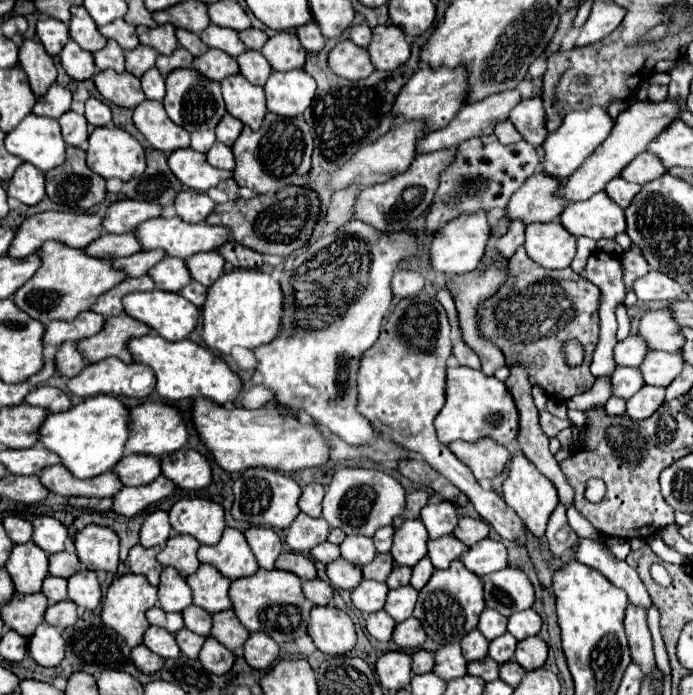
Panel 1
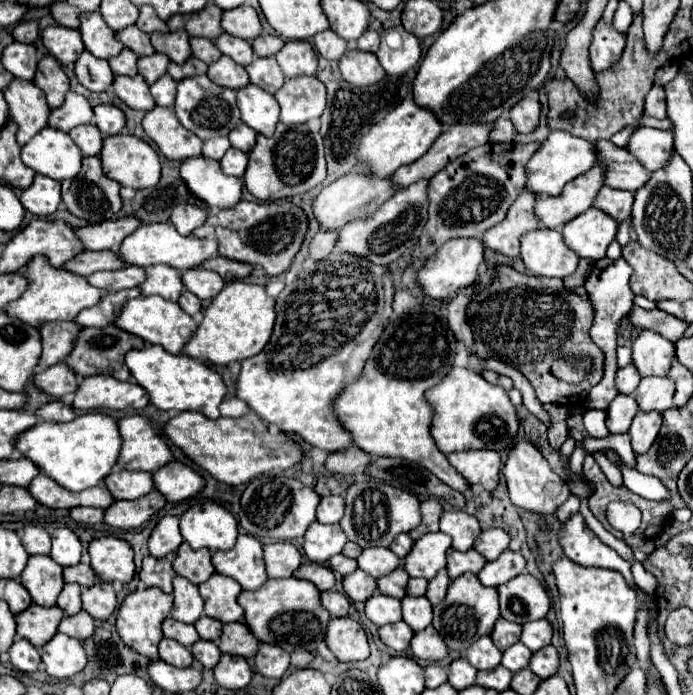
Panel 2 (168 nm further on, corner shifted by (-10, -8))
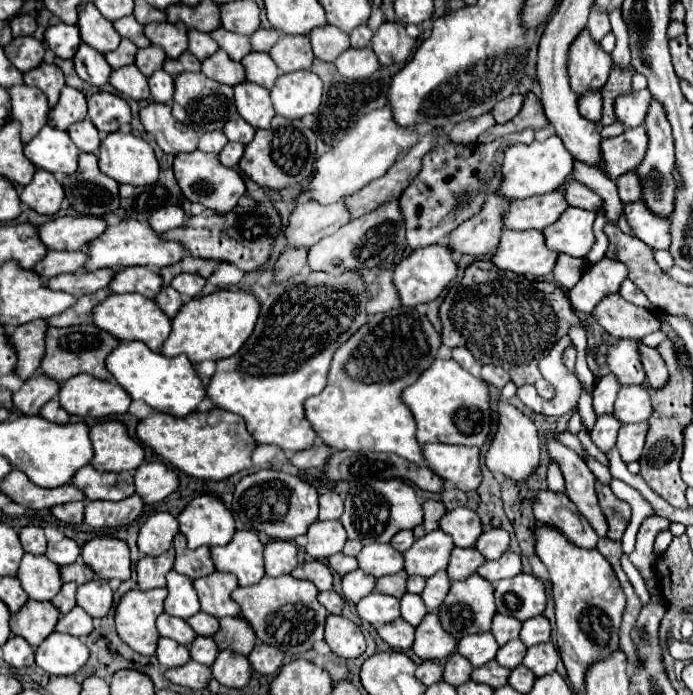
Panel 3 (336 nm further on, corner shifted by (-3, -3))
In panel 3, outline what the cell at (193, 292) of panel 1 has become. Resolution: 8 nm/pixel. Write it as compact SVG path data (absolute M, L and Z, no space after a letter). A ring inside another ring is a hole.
M172 287L162 289L162 291L156 295L156 299L154 299L154 303L156 303L168 317L174 317L174 315L178 313L182 301L184 301L182 295L180 295L176 289L172 289Z

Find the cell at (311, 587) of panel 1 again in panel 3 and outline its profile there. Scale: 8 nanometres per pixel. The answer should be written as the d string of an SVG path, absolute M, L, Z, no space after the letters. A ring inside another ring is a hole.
M322 591L318 593L318 601L330 611L330 613L342 613L344 599L336 591Z

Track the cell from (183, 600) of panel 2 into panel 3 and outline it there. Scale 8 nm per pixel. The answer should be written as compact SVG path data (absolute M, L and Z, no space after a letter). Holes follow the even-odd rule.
M170 571L166 579L168 579L168 585L166 585L168 597L164 599L164 611L180 619L188 619L196 615L200 611L200 603L198 603L198 595L192 585L192 579L176 571Z

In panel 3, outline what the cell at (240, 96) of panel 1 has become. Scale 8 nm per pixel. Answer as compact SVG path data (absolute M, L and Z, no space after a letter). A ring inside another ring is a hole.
M240 83L234 87L234 99L236 99L236 109L238 113L256 129L270 127L274 113L270 93L254 83Z

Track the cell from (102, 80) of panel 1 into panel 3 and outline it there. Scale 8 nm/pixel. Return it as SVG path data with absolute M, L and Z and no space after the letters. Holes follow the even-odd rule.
M128 65L128 67L120 67L120 69L112 71L110 83L112 83L124 97L132 97L132 99L138 99L138 101L150 97L148 79L140 73L140 69L138 69L136 65Z

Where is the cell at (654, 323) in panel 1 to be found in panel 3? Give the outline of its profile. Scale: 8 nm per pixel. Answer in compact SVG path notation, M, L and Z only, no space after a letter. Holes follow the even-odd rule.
M620 339L616 345L608 347L606 363L610 373L618 379L622 387L644 383L644 369L638 357L636 339Z

